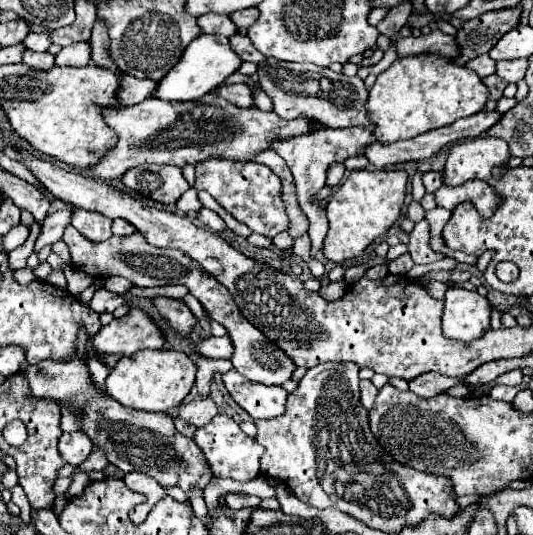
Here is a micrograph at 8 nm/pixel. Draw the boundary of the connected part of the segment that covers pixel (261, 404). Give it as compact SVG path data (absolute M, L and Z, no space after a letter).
M236 369L222 375L226 391L252 419L272 419L284 413L288 393L276 385L262 385L244 379Z

